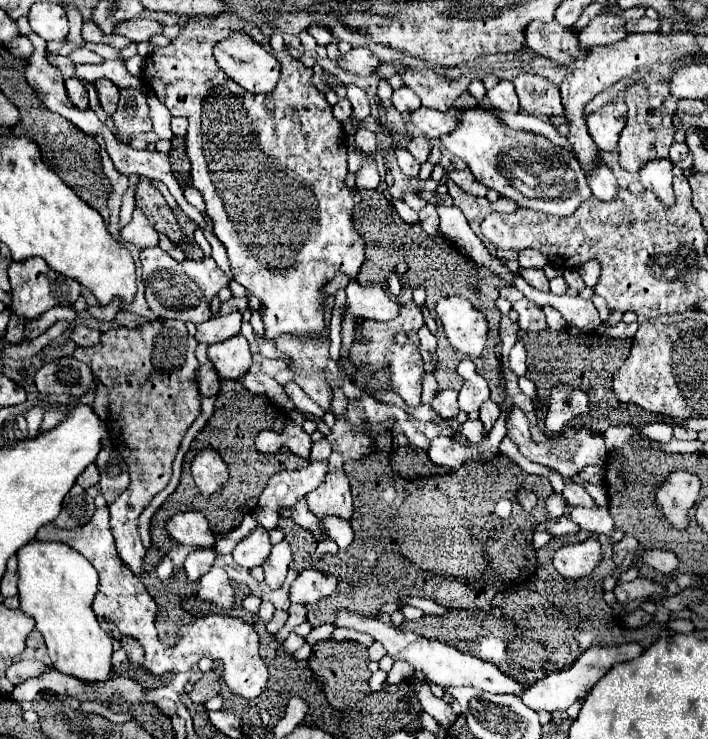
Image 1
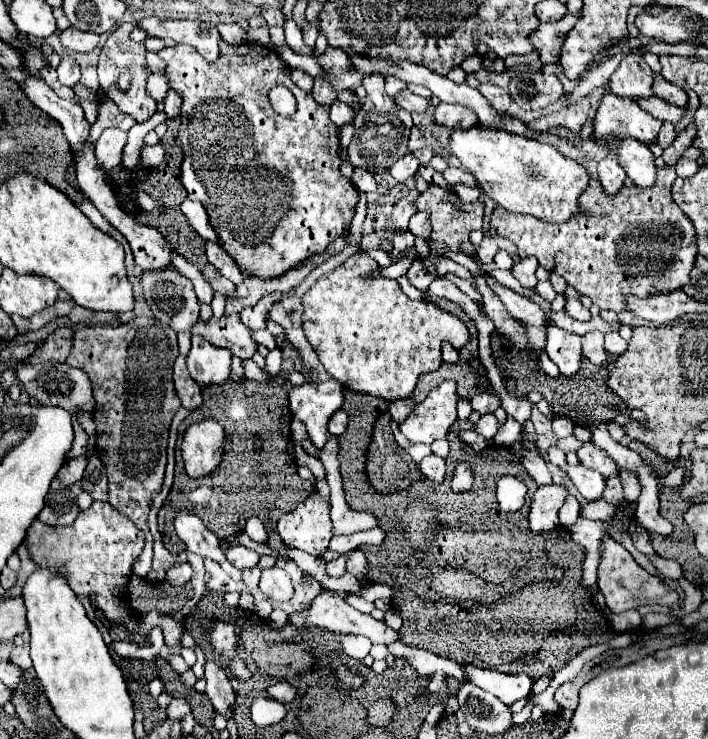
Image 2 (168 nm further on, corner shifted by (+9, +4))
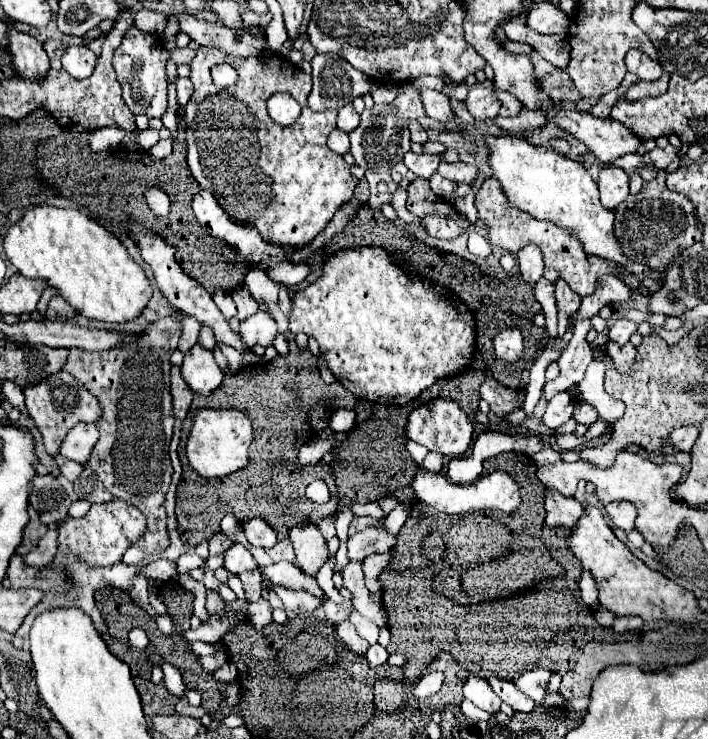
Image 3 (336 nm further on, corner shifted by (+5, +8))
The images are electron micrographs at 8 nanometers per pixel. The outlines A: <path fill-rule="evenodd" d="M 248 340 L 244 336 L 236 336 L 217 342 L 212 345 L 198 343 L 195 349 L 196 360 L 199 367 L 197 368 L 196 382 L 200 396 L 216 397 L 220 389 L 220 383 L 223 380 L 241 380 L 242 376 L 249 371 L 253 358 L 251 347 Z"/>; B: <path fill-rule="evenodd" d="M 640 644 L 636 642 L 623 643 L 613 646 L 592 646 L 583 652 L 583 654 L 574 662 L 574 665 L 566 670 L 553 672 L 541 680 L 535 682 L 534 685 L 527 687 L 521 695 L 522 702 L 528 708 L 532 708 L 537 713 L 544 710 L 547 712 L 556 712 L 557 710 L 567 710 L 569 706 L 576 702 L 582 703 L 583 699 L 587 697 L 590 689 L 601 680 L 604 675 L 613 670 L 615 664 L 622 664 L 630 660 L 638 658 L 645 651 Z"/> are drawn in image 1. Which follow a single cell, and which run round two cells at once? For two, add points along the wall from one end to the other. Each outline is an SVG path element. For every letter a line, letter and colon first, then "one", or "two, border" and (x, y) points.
A: two, border (208, 345), (206, 349), (207, 358), (221, 380)
B: one

